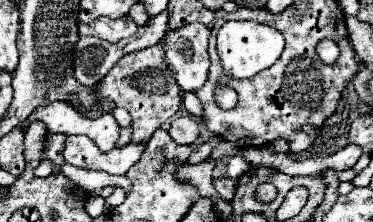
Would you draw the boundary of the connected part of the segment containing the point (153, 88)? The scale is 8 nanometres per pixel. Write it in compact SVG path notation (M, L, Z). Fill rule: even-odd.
M161 42L149 46L147 50L123 56L119 64L95 86L95 90L99 98L111 98L117 106L129 110L133 118L133 142L147 142L161 124L177 114L183 102L181 88L165 64L165 50L161 48Z

